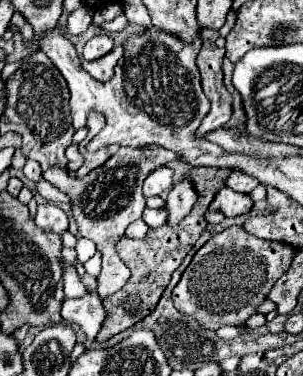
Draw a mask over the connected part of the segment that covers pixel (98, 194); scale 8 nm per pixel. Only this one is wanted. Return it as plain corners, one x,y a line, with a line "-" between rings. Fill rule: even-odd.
120,146
120,150
104,166
96,168
94,172
90,172
84,178
72,178
66,174
64,168
48,168
48,172
46,172
48,182
72,198
74,218
76,218
80,234
84,238
94,240
96,248
102,252
102,272
98,276
98,294
102,298
120,290
126,284
126,280
130,278
130,270
118,258
114,244
124,236
126,226
130,222
138,220
146,208
146,200
142,194
144,178
154,168
170,164
174,158
176,158
174,152
170,152
166,148

